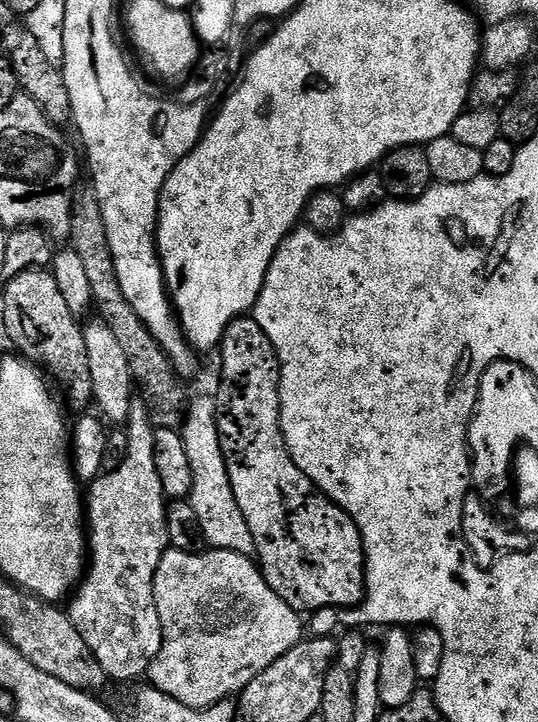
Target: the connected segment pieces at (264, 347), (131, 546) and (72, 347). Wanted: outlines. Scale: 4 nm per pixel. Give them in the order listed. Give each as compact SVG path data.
M254 318L230 322L220 339L220 393L215 393L216 420L220 431L222 454L230 474L230 486L254 534L255 559L266 582L286 602L301 614L311 614L320 608L351 609L364 598L364 543L356 523L344 513L316 483L290 458L284 435L280 429L280 359L270 338Z
M140 402L133 403L132 413L126 421L128 457L118 470L104 472L96 477L86 492L86 532L90 537L90 563L71 597L72 624L82 634L86 646L94 654L105 677L112 680L136 680L152 667L158 650L162 650L162 622L154 598L154 574L158 562L168 551L166 514L168 504L158 479L158 466L154 466L154 424Z
M31 268L14 279L7 281L4 288L4 332L12 339L12 344L17 348L23 359L47 370L56 372L60 384L68 388L67 403L76 408L84 408L93 403L92 382L90 380L90 362L86 354L86 340L84 328L79 324L77 313L66 306L66 298L62 298L62 290L58 290L58 282L52 277L51 271L42 268Z

